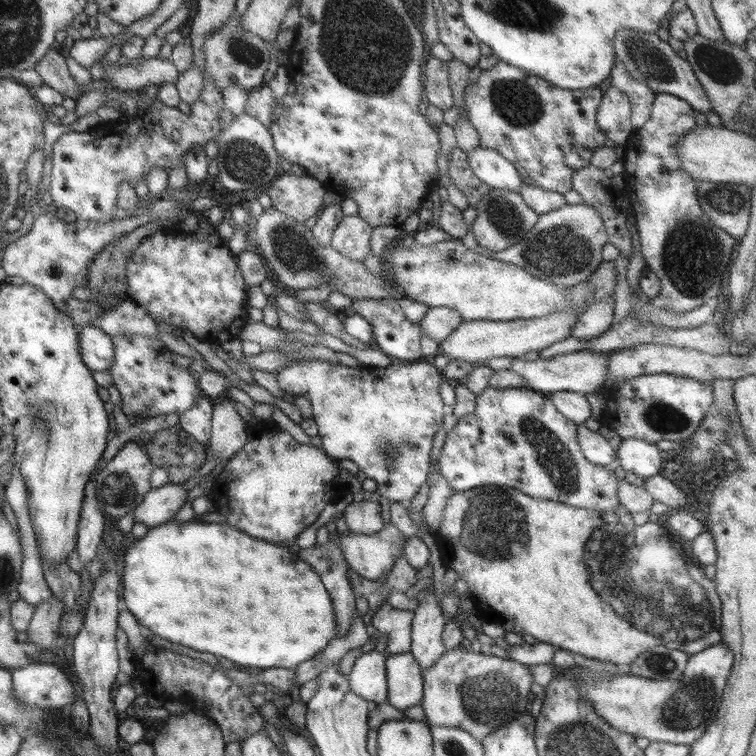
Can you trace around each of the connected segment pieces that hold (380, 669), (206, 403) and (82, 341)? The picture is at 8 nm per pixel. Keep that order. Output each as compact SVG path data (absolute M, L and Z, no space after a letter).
M364 652L355 660L349 678L350 688L364 700L379 705L388 698L387 670L384 653Z
M202 396L190 410L179 416L180 427L204 446L210 441L213 406L210 397Z
M97 326L79 327L79 347L84 365L90 371L106 371L114 362L114 347L110 334Z

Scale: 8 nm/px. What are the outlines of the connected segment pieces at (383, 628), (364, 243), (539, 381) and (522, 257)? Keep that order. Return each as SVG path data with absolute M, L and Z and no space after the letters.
M384 601L378 604L368 617L379 634L387 634L387 651L394 654L410 652L411 644L411 622L413 611L396 609Z
M346 215L335 228L330 245L352 261L363 261L371 252L372 229L359 215Z
M584 349L556 355L550 359L540 357L535 362L528 362L523 357L518 357L513 360L510 370L512 373L520 374L520 378L524 378L524 382L526 382L526 388L536 392L552 394L557 391L572 391L586 395L600 391L607 385L604 381L608 377L608 365L610 365L610 357L607 353Z
M568 204L558 210L551 210L546 214L539 215L538 222L526 236L510 248L500 252L493 252L490 257L502 262L507 262L530 272L538 278L546 279L554 284L572 287L588 280L592 273L601 265L602 248L608 242L609 236L603 223L601 214L590 205Z

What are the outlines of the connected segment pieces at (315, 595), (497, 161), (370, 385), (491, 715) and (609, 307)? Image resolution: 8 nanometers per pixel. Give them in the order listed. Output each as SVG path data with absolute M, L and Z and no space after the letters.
M169 521L150 527L145 536L136 538L122 554L122 598L126 606L141 627L172 643L224 656L238 666L294 669L314 652L322 652L326 642L336 636L330 595L320 575L299 553L252 538L228 523Z
M478 145L467 155L468 167L478 179L490 185L492 189L519 192L524 185L514 164L497 150Z
M317 358L292 360L288 367L274 373L276 382L284 392L294 398L306 396L314 410L323 448L334 459L352 460L368 478L376 480L377 489L371 500L358 498L357 502L349 499L349 507L344 512L345 522L352 533L376 534L380 524L380 499L386 498L392 503L408 504L418 494L430 472L430 455L436 433L443 426L444 417L449 412L440 396L440 386L446 381L444 374L433 366L430 359L420 361L394 361L386 368L374 366L350 367L339 363L323 362Z
M454 649L423 671L423 706L429 726L459 728L476 740L484 740L505 722L531 710L528 700L535 677L526 665L490 653Z
M609 296L586 307L586 310L576 319L570 336L580 340L589 340L589 338L596 338L604 334L612 324L614 305L614 297Z

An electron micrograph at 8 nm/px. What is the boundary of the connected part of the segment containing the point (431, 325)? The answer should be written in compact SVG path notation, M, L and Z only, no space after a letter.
M431 307L420 326L438 342L442 342L463 321L461 314L450 307Z

